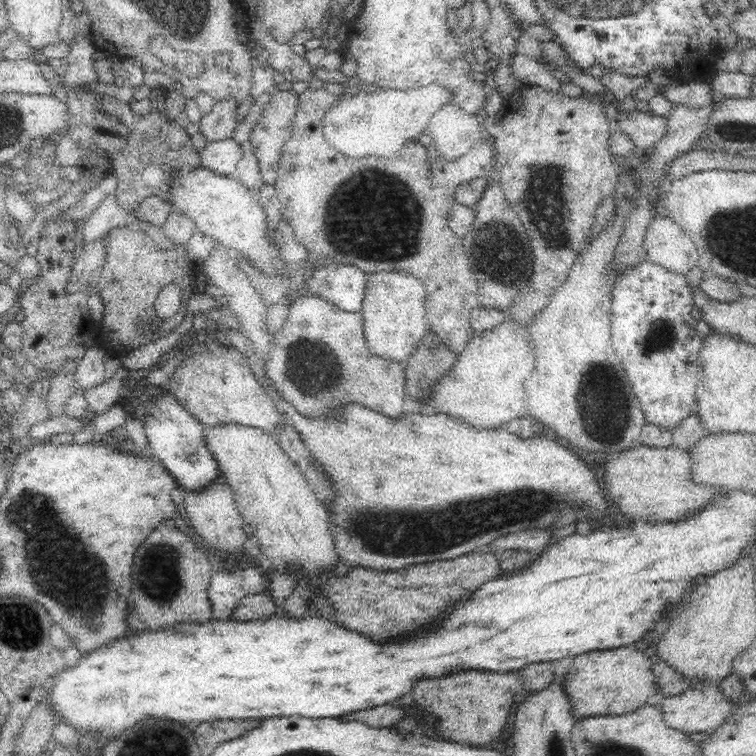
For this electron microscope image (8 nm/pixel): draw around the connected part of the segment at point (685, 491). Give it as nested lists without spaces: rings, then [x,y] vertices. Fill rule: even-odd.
[[[637,444],[613,455],[605,464],[606,487],[618,508],[630,518],[654,526],[688,520],[700,514],[722,494],[720,488],[700,488],[694,482],[692,460],[690,453],[679,449],[658,449]]]

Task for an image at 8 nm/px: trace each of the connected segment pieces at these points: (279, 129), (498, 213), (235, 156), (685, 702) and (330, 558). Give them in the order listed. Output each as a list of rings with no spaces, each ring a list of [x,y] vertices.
[[[272,92],[269,103],[263,108],[262,114],[258,119],[258,126],[266,126],[266,130],[251,130],[249,141],[251,152],[256,157],[261,182],[264,184],[276,184],[278,180],[278,168],[284,144],[290,138],[298,106],[298,95],[295,93]]]
[[[493,173],[482,191],[480,200],[473,208],[475,216],[472,230],[466,235],[472,236],[472,270],[476,270],[479,302],[487,308],[497,308],[507,313],[521,298],[521,291],[528,286],[533,274],[534,257],[527,231],[506,198],[500,185],[500,178]]]
[[[231,138],[208,144],[200,153],[201,168],[220,176],[236,175],[243,151]]]
[[[697,685],[676,697],[663,697],[660,708],[668,728],[685,735],[693,732],[711,733],[736,708],[728,703],[720,687]]]
[[[236,425],[210,428],[204,426],[204,432],[207,448],[216,459],[219,470],[224,473],[230,487],[235,491],[234,498],[238,504],[238,510],[248,524],[249,531],[256,538],[261,555],[266,558],[268,564],[271,564],[274,571],[299,574],[300,579],[297,582],[307,582],[309,590],[307,605],[310,608],[310,616],[323,618],[330,624],[338,624],[332,601],[320,591],[323,584],[331,578],[330,572],[341,562],[330,530],[332,523],[330,523],[327,508],[316,498],[297,466],[286,457],[277,437],[272,437],[258,429]]]

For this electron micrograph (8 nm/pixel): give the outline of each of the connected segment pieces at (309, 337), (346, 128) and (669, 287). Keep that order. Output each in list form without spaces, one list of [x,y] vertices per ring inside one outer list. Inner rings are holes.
[[[304,292],[303,295],[293,298],[287,320],[272,334],[271,345],[272,360],[264,366],[269,380],[274,384],[276,392],[284,396],[284,400],[296,408],[296,413],[304,419],[331,420],[334,419],[340,408],[348,404],[359,404],[374,412],[399,420],[405,416],[404,395],[406,375],[404,363],[396,362],[390,358],[378,357],[370,352],[366,337],[364,336],[363,316],[361,312],[344,312],[336,305],[320,297]],[[302,340],[306,342],[322,342],[332,348],[342,364],[342,382],[338,386],[326,388],[316,396],[304,396],[296,392],[296,386],[286,378],[284,362],[288,362],[288,350]]]
[[[438,85],[418,88],[416,90],[382,90],[380,100],[374,100],[372,110],[372,98],[364,100],[366,106],[356,112],[356,96],[344,97],[334,106],[324,111],[321,125],[326,142],[338,150],[344,158],[360,160],[366,156],[378,156],[378,158],[396,158],[400,156],[402,148],[408,142],[418,141],[424,133],[428,134],[428,126],[432,116],[442,106],[449,103],[452,93],[448,89],[442,89]],[[380,138],[380,140],[378,140]]]
[[[644,260],[620,272],[612,290],[610,320],[614,350],[630,379],[635,398],[644,414],[645,424],[670,432],[690,417],[699,380],[699,354],[703,338],[696,332],[696,323],[690,314],[695,307],[689,291],[692,285],[694,284],[684,275],[668,272],[665,268]]]

